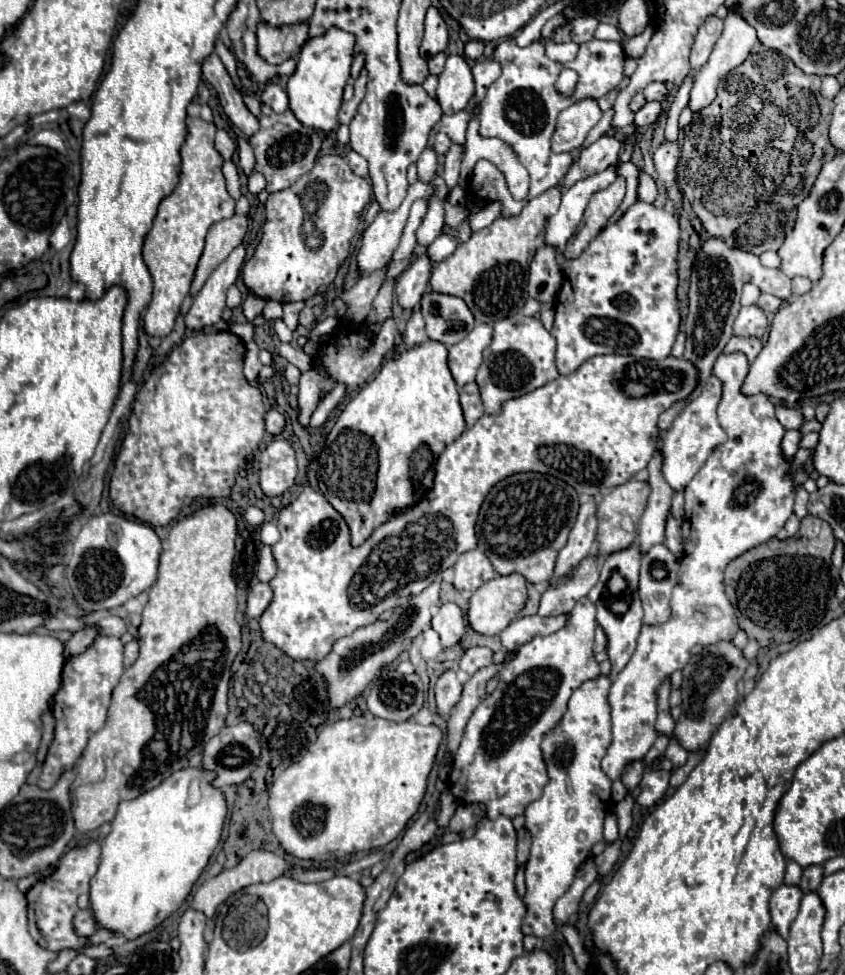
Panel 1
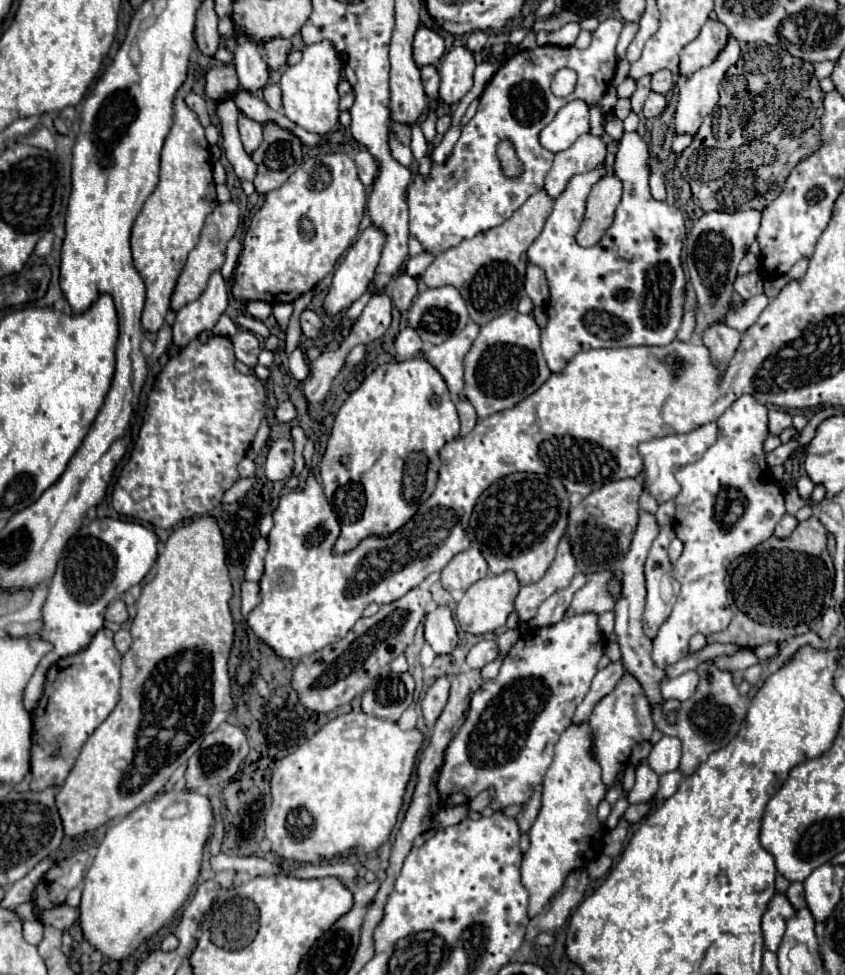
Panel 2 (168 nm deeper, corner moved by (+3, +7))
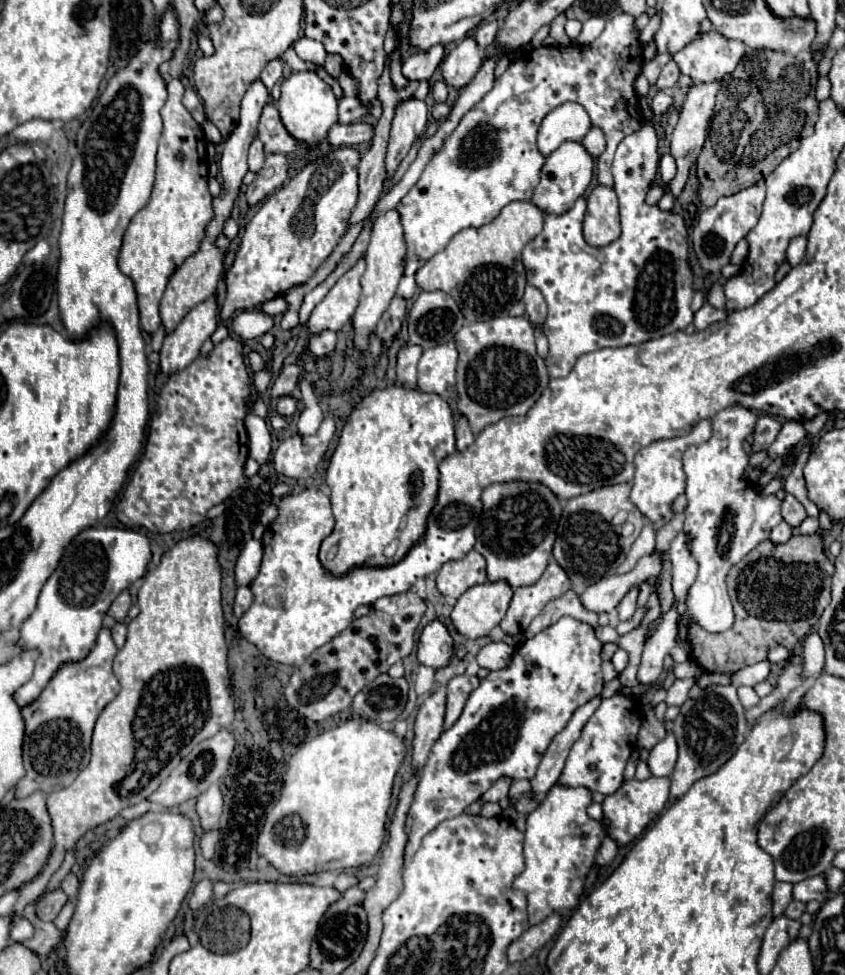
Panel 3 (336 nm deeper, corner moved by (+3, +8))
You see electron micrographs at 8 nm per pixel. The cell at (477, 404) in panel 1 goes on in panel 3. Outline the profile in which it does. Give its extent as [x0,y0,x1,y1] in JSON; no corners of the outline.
[455,414,473,450]

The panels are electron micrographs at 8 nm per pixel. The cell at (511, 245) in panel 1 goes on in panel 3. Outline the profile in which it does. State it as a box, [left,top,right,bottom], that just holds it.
[415,202,543,322]

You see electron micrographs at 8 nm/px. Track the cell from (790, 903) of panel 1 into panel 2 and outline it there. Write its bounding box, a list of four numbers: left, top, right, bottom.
[763,893,795,951]

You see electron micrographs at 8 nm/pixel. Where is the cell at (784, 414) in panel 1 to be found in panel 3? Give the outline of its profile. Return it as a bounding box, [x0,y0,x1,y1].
[753,414,781,450]

